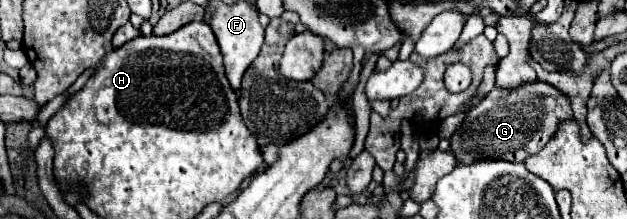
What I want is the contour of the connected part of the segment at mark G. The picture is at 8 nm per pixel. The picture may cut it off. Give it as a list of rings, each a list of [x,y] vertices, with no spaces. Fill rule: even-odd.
[[[536,81],[518,89],[492,89],[480,103],[476,103],[464,117],[464,123],[454,131],[454,135],[450,137],[450,151],[454,153],[454,157],[458,159],[458,163],[462,165],[470,165],[476,161],[496,161],[496,159],[504,159],[504,161],[512,161],[512,163],[522,163],[528,155],[538,153],[548,139],[552,137],[552,133],[558,127],[558,121],[572,117],[572,109],[570,109],[570,101],[552,85]]]

